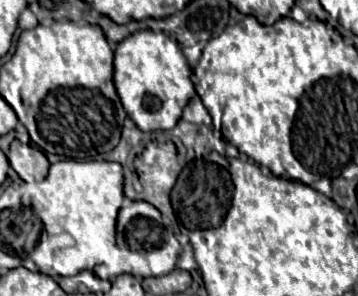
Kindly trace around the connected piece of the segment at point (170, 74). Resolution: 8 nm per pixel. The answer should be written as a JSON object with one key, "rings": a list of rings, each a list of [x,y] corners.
{"rings":[[[140,30],[122,40],[114,52],[114,84],[124,110],[144,132],[170,130],[182,116],[182,108],[196,96],[190,66],[176,40],[164,32]]]}

